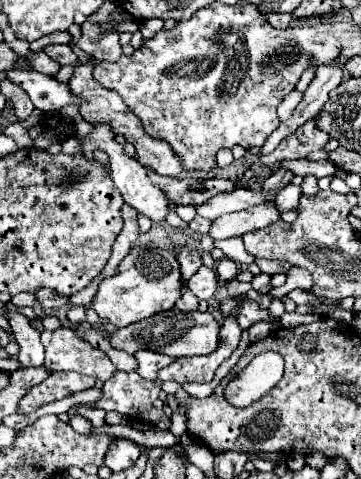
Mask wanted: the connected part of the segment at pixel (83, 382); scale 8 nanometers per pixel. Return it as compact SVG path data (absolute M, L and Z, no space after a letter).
M53 372L45 382L27 392L27 396L19 404L19 412L35 412L49 402L89 390L95 386L95 382L97 380L93 380L93 376L83 376L77 372Z

